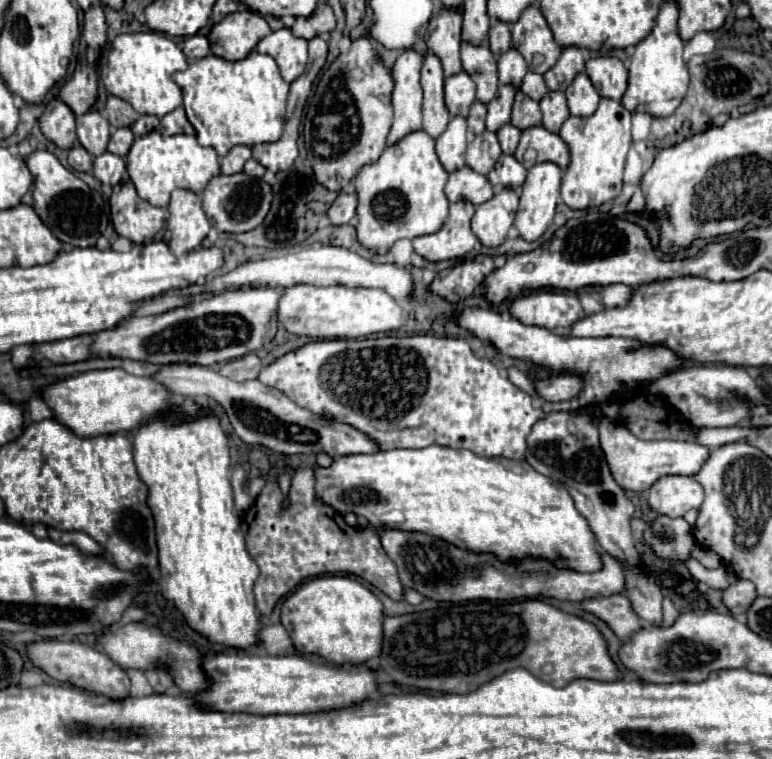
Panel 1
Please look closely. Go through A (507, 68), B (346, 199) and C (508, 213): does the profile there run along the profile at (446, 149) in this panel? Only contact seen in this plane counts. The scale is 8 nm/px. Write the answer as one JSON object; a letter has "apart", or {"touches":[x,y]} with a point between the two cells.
{"A":"apart","B":"apart","C":"apart"}

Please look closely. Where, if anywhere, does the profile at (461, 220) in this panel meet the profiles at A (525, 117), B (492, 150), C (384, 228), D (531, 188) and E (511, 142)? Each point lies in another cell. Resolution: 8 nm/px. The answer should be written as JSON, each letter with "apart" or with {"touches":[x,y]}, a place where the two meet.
{"A":"apart","B":"apart","C":{"touches":[439,229]},"D":"apart","E":"apart"}

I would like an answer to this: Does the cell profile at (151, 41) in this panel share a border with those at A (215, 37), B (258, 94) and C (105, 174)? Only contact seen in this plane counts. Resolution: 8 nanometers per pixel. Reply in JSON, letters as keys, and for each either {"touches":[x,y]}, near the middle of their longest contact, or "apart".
{"A":"apart","B":{"touches":[178,84]},"C":"apart"}

